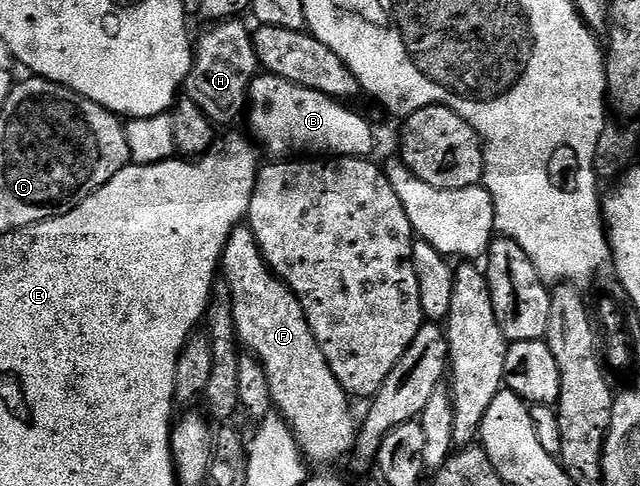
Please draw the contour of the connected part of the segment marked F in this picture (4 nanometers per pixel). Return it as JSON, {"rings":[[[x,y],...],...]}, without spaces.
{"rings":[[[239,225],[230,232],[226,248],[222,250],[220,271],[232,289],[232,313],[239,344],[261,361],[268,377],[268,385],[272,389],[274,407],[294,431],[298,438],[298,447],[311,464],[336,462],[356,445],[356,419],[354,423],[350,416],[351,400],[340,381],[336,381],[324,353],[320,353],[320,345],[304,317],[304,309],[298,296],[271,271],[256,241],[254,230],[249,225]]]}

